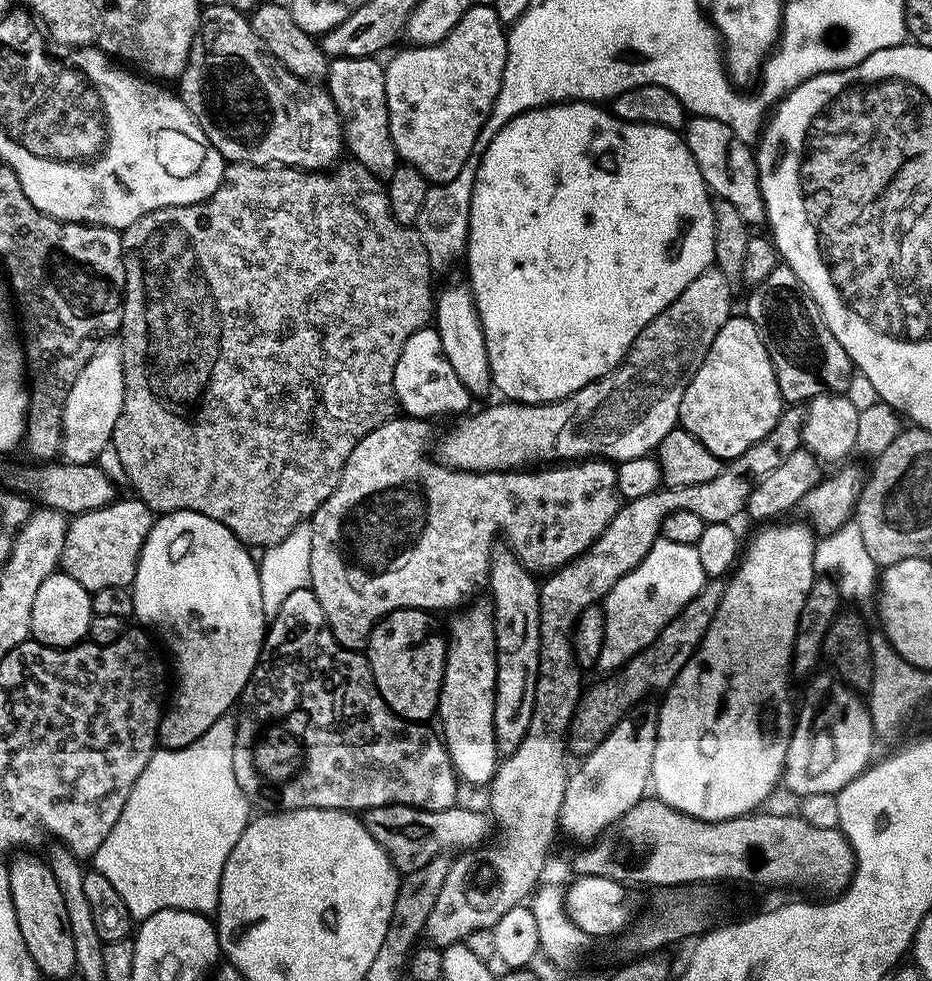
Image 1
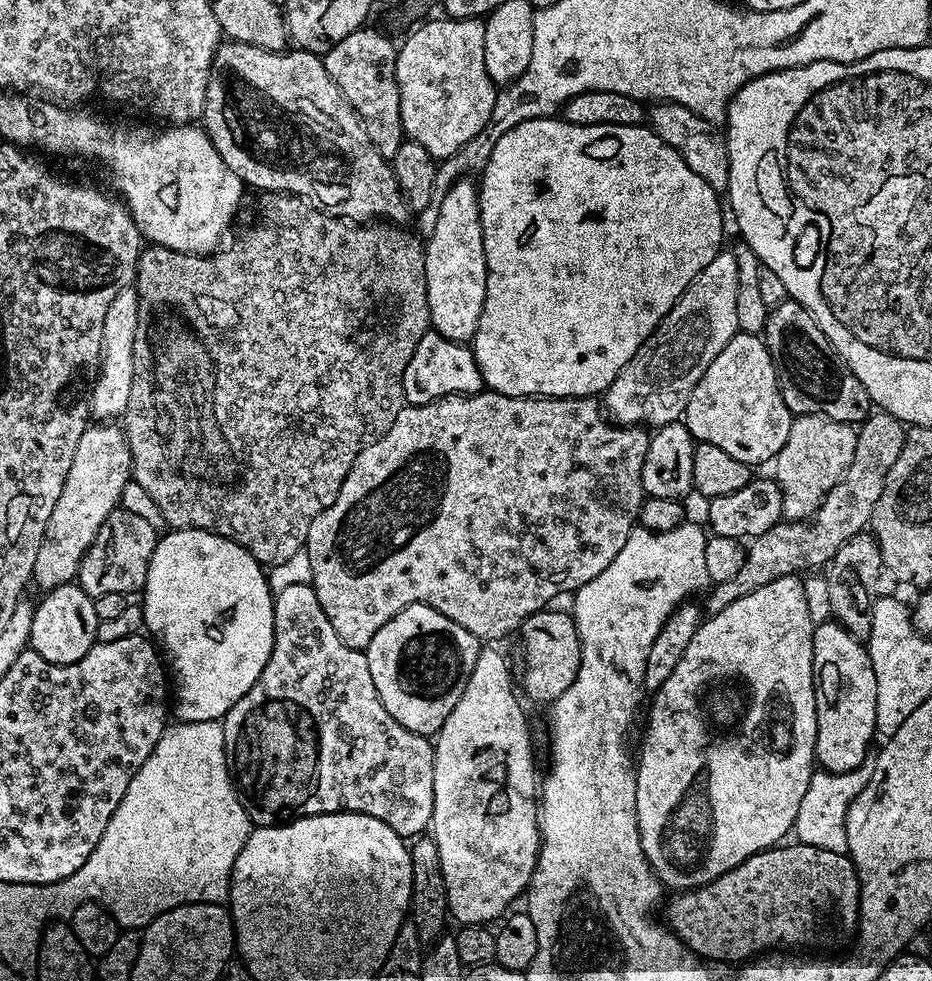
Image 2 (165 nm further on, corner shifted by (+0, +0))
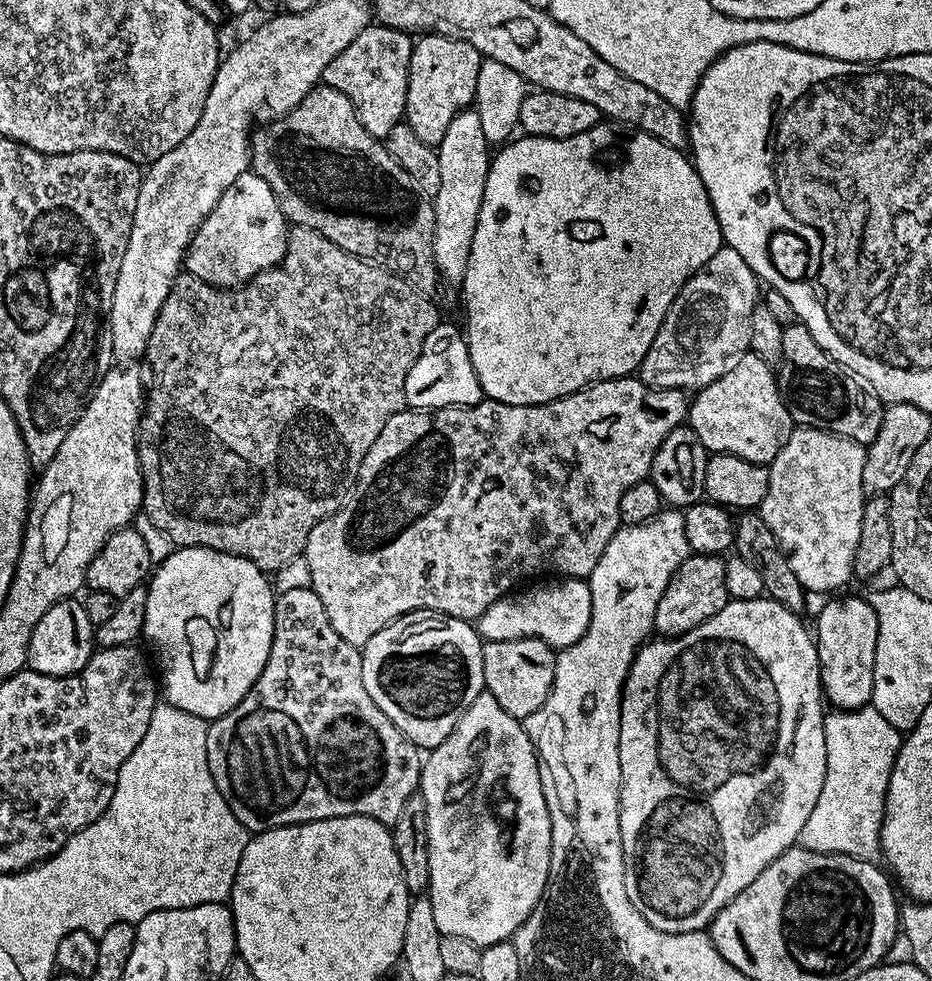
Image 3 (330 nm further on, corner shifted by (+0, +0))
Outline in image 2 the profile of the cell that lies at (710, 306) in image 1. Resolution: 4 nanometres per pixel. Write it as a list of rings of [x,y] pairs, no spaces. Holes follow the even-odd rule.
[[[722,250],[710,266],[703,268],[694,282],[686,286],[676,305],[602,393],[602,408],[607,419],[621,426],[647,426],[652,430],[677,423],[706,366],[714,362],[722,346],[737,334],[738,314],[734,311],[737,296],[736,254],[732,250]]]

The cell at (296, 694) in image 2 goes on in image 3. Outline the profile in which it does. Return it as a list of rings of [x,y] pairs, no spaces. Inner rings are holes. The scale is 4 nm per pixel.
[[[312,587],[286,590],[276,596],[274,634],[262,674],[234,710],[209,723],[206,734],[210,774],[249,833],[339,816],[365,816],[390,826],[398,822],[408,799],[417,795],[421,749],[411,744],[370,698],[362,683],[360,653],[357,645],[346,642],[330,626],[326,606]]]

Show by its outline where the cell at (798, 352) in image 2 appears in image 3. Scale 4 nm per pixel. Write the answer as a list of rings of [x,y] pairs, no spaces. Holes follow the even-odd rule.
[[[802,323],[784,325],[782,358],[778,365],[778,383],[784,404],[797,425],[833,432],[865,446],[874,442],[878,434],[878,426],[882,426],[885,405],[871,388],[862,383],[859,376],[853,376],[833,356],[826,354],[826,350],[822,350],[822,346],[814,342],[814,334],[810,334],[808,327]]]

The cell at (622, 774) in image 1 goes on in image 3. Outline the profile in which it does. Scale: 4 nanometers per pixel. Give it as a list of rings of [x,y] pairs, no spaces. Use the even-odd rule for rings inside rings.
[[[689,554],[670,578],[658,602],[658,610],[652,623],[653,629],[664,638],[675,638],[692,632],[694,626],[700,626],[702,622],[706,622],[706,618],[713,618],[729,601],[724,560],[720,556]]]

